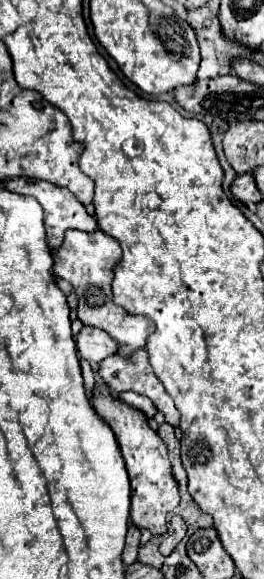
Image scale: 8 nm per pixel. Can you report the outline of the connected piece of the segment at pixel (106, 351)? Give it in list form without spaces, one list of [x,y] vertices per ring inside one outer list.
[[[84,325],[80,329],[80,333],[76,335],[76,345],[78,345],[78,355],[88,363],[98,363],[118,351],[116,341],[108,337],[108,333],[90,325]]]

